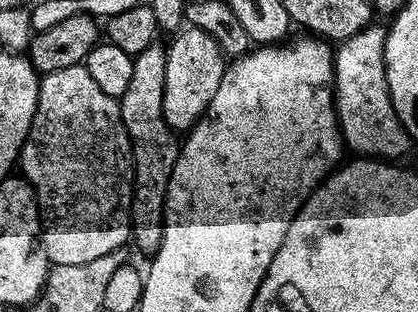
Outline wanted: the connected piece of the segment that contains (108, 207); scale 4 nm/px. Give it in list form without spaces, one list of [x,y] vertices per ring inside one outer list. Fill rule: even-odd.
[[[84,64],[60,68],[51,74],[41,75],[38,84],[36,112],[34,113],[34,119],[30,125],[30,131],[26,137],[26,142],[22,146],[20,155],[20,174],[21,177],[29,182],[30,186],[34,189],[34,197],[38,199],[38,209],[44,227],[42,231],[42,243],[53,265],[88,264],[88,260],[97,260],[99,256],[108,256],[108,252],[123,249],[127,245],[125,242],[129,243],[131,241],[132,223],[130,221],[130,201],[132,200],[132,192],[134,191],[134,157],[130,151],[130,137],[124,128],[124,120],[122,119],[122,113],[118,104],[119,99],[107,96],[93,82],[92,75],[89,74],[88,68]]]

